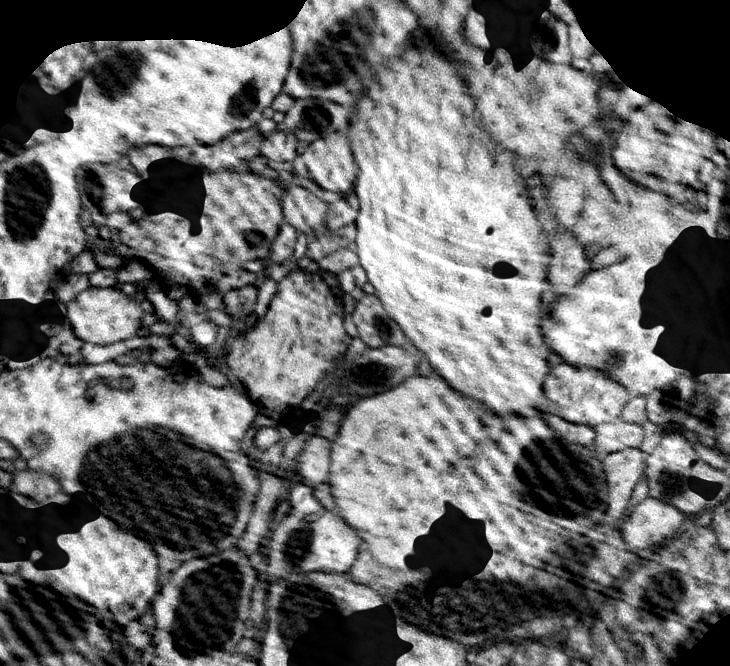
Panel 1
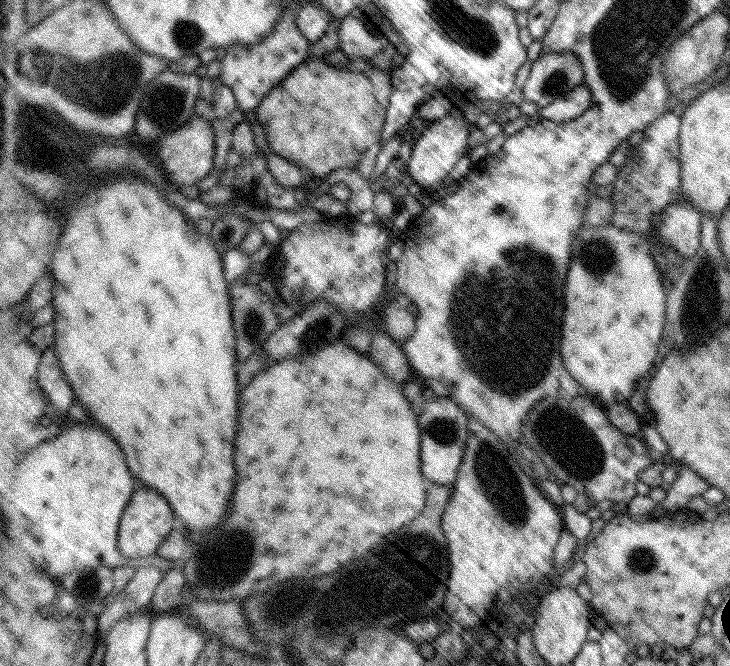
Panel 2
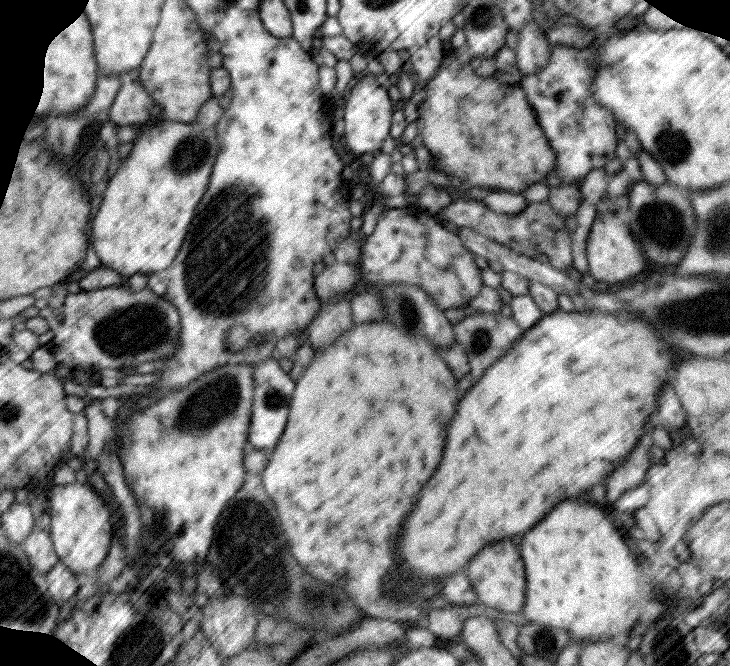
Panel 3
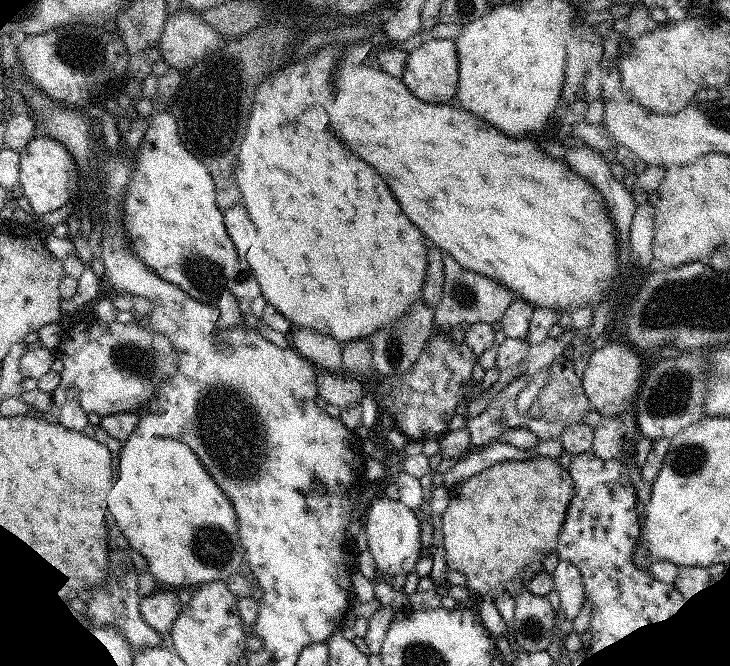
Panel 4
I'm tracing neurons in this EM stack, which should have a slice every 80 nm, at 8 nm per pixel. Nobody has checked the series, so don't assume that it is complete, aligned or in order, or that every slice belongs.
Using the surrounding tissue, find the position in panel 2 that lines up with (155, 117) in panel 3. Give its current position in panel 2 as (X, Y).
(654, 228)

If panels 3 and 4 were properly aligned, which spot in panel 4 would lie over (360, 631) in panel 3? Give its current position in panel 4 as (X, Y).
(308, 7)

